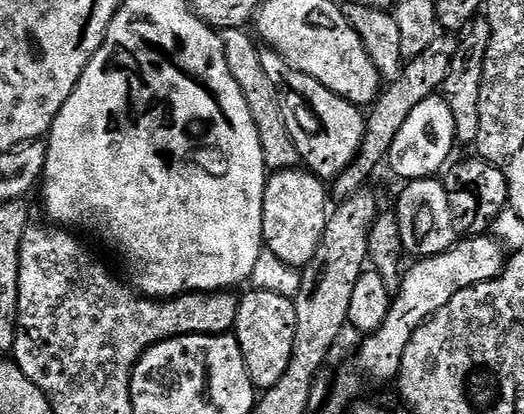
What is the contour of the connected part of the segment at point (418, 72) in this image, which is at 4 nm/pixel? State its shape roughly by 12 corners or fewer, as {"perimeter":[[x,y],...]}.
{"perimeter":[[437,34],[411,58],[365,120],[359,154],[330,185],[360,193],[402,124],[445,83],[459,40]]}

